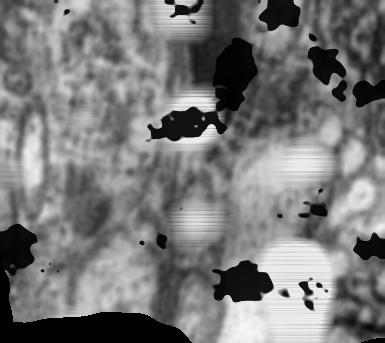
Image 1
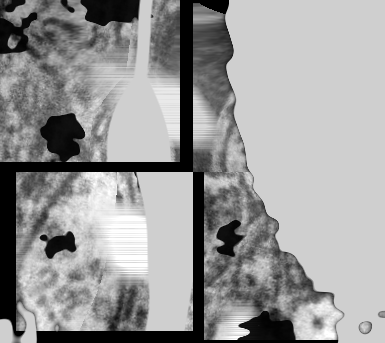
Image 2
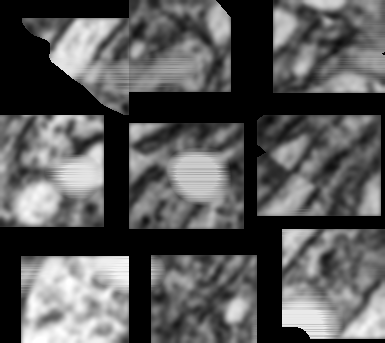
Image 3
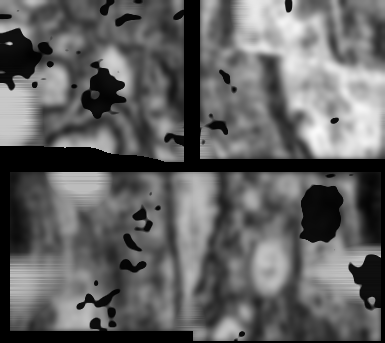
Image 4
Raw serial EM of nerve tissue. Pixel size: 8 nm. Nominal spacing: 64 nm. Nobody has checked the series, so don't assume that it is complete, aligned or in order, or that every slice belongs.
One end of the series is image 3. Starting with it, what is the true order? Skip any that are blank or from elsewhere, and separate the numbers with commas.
3, 4, 2, 1

